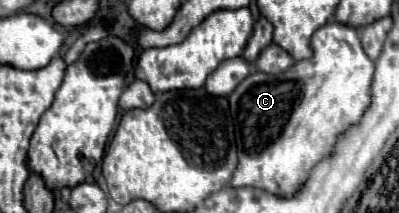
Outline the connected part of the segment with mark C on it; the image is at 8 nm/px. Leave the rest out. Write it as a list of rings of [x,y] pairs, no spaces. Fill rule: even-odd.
[[[337,21],[325,23],[323,27],[319,27],[319,31],[315,31],[311,47],[315,51],[313,57],[297,61],[293,67],[289,67],[291,71],[283,71],[279,75],[251,73],[229,95],[239,149],[239,165],[233,173],[231,185],[251,185],[281,197],[297,193],[317,161],[333,151],[337,137],[351,125],[355,125],[371,103],[369,87],[375,63],[363,51],[359,31],[355,27]]]

